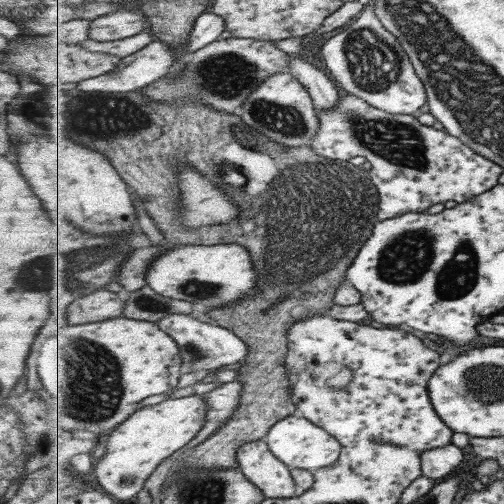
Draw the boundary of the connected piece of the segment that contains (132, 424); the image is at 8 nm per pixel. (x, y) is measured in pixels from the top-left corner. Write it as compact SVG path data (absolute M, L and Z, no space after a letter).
M202 395L167 399L154 406L134 412L113 430L104 443L105 455L93 459L96 464L88 469L99 485L119 500L132 500L146 486L149 477L175 452L186 447L207 423L208 407Z

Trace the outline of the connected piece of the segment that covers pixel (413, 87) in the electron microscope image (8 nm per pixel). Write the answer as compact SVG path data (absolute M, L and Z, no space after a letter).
M365 6L363 14L358 17L357 22L352 21L322 46L326 68L342 89L363 98L371 106L389 114L415 114L428 104L428 94L406 49L399 38L385 28L375 13L375 7Z

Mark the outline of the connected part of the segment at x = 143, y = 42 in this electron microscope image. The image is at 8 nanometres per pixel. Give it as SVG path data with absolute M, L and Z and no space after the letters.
M145 30L141 34L109 42L99 42L89 38L81 42L81 45L93 52L103 52L125 58L135 54L138 50L143 50L145 46L149 46L154 40L153 34Z

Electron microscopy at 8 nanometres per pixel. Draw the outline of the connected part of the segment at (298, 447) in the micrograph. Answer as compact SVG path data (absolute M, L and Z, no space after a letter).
M288 416L280 420L265 438L271 452L275 453L290 468L309 469L314 472L327 466L333 466L339 460L343 452L341 441L327 429L316 425L307 417L297 418L297 416Z

